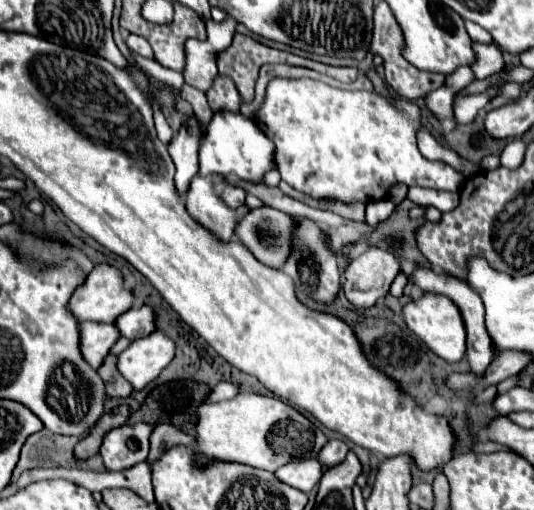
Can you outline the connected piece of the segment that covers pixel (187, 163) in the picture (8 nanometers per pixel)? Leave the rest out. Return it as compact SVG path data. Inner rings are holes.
M191 118L179 134L169 142L169 154L175 162L175 188L177 194L185 196L189 190L189 182L197 174L197 152L199 152L199 124L195 118Z

